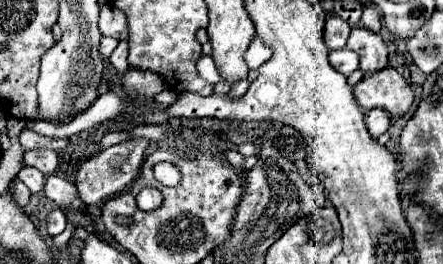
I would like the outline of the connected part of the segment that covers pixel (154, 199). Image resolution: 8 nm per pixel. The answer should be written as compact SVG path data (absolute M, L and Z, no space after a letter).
M145 187L139 195L137 195L137 207L143 209L143 211L151 211L151 209L157 209L157 205L161 205L163 197L157 189L151 189L151 187Z

